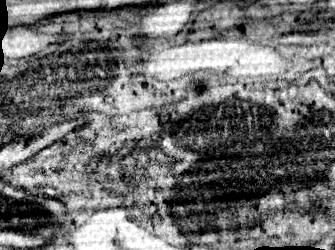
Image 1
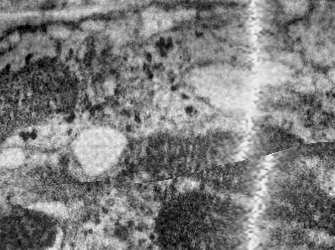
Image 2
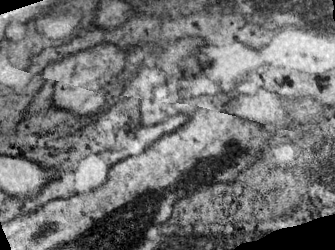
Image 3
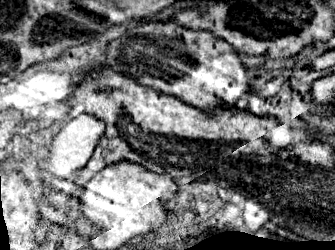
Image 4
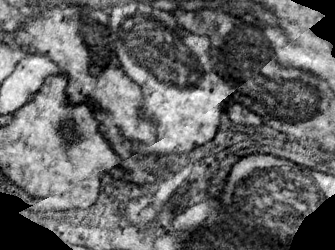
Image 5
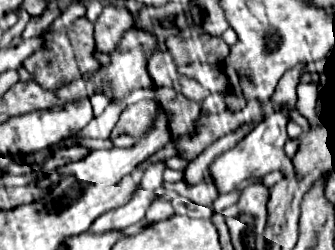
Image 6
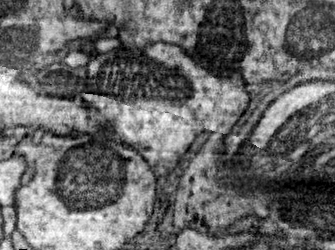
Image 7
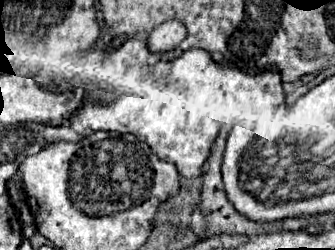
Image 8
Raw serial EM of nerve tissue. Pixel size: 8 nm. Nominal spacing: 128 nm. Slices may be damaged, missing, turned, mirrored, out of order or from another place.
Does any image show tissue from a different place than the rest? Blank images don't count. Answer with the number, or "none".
6

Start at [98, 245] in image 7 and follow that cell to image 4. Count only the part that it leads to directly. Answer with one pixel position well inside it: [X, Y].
[124, 199]

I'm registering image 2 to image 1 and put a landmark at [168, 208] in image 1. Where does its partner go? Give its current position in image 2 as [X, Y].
[159, 225]

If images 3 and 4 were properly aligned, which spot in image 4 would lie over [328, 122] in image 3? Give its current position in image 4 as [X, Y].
[42, 163]

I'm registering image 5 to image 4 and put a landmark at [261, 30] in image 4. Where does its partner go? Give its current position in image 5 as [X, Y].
[244, 93]

